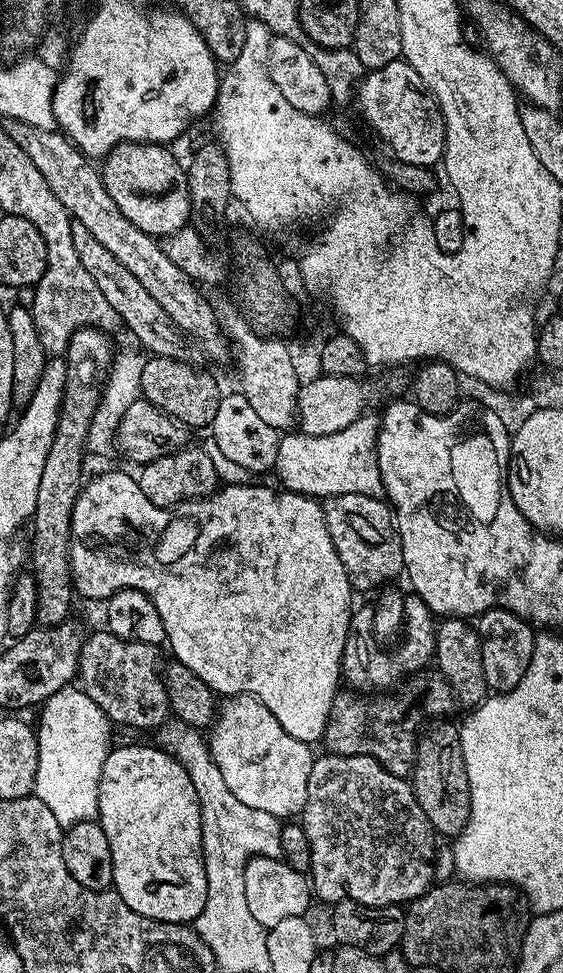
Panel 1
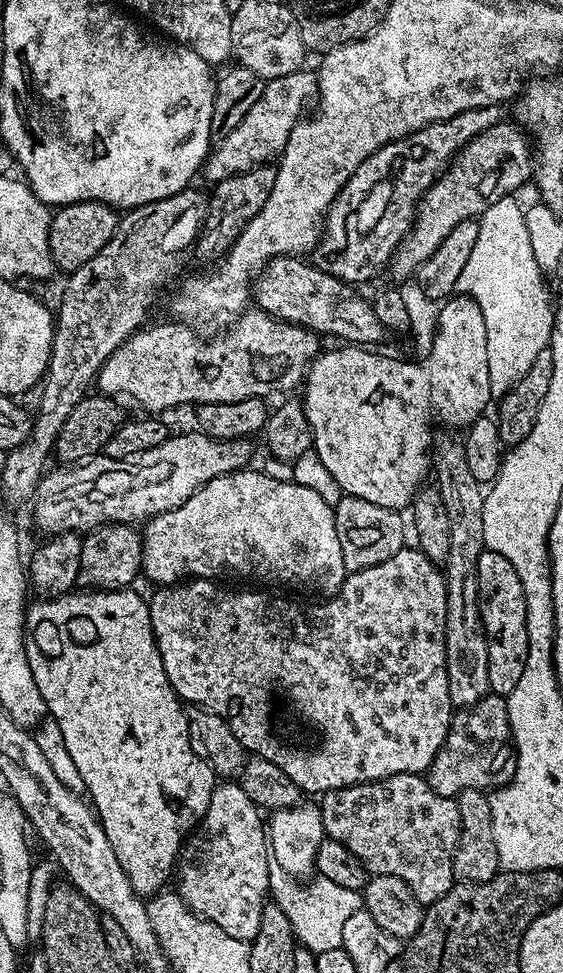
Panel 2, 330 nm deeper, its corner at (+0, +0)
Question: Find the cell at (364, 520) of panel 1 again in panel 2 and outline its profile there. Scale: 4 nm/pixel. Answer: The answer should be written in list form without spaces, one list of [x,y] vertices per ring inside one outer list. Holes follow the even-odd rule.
[[[343,495],[336,502],[333,512],[335,514],[335,529],[338,530],[338,540],[342,546],[344,569],[347,573],[360,572],[372,565],[381,564],[382,561],[392,557],[405,545],[404,524],[406,528],[406,522],[405,519],[403,522],[401,518],[403,515],[395,509],[378,506],[368,499],[360,499],[357,496]]]

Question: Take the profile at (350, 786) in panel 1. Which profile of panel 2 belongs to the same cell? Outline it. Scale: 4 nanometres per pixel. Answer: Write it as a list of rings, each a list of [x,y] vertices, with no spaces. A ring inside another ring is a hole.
[[[403,772],[402,774],[387,776],[381,780],[367,780],[365,784],[352,784],[349,788],[335,788],[333,792],[325,792],[321,800],[324,801],[319,801],[318,807],[320,817],[324,823],[325,837],[345,844],[350,850],[350,854],[354,854],[360,859],[360,864],[364,867],[365,873],[372,876],[397,876],[398,878],[402,878],[402,882],[406,882],[410,886],[410,890],[416,896],[417,902],[422,906],[433,904],[438,898],[442,898],[442,894],[446,894],[452,888],[454,883],[452,875],[452,851],[456,849],[458,834],[460,833],[458,806],[455,799],[443,797],[442,794],[436,794],[423,775],[414,772]]]

